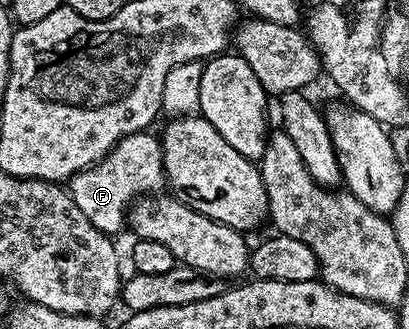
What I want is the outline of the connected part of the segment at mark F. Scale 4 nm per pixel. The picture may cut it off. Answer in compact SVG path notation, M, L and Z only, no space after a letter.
M142 131L127 135L103 160L70 177L67 188L76 206L99 231L116 235L126 228L129 206L138 197L158 192L166 181L160 136L153 131Z

